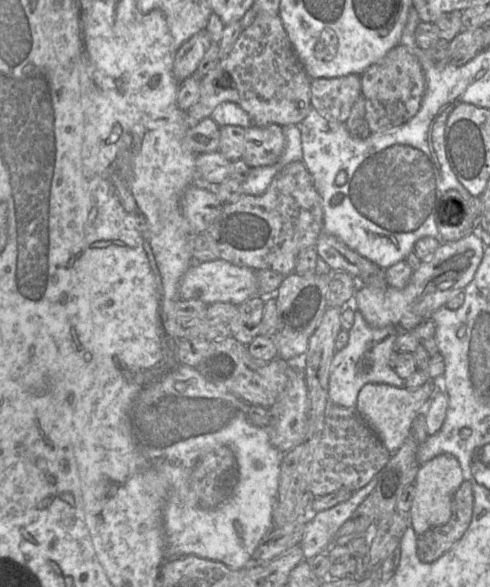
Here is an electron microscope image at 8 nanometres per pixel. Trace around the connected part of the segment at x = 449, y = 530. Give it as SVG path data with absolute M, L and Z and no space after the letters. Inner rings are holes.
M464 480L452 498L449 521L417 536L417 556L422 562L437 560L464 535L471 523L473 506L472 485Z

